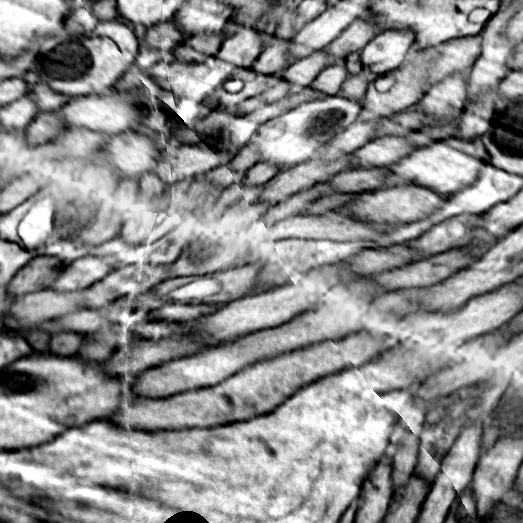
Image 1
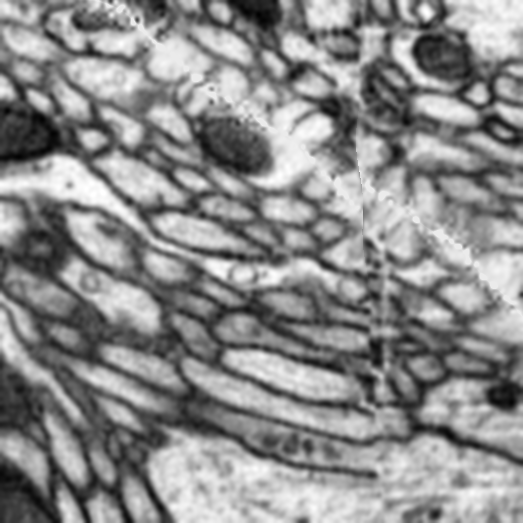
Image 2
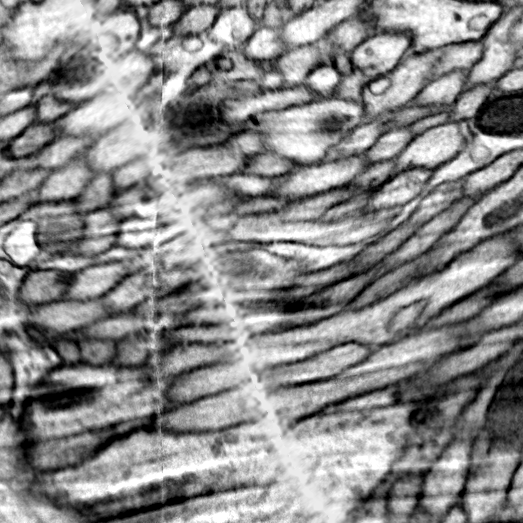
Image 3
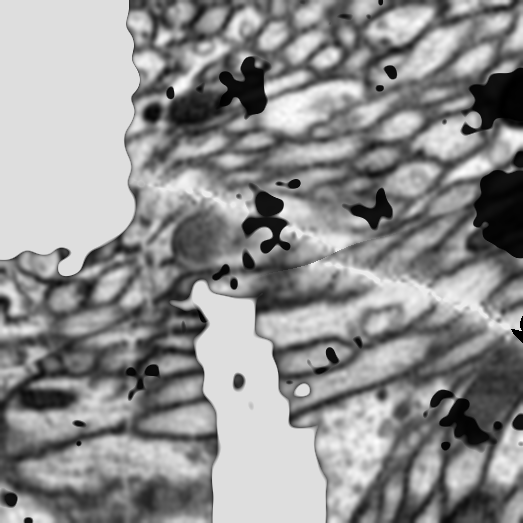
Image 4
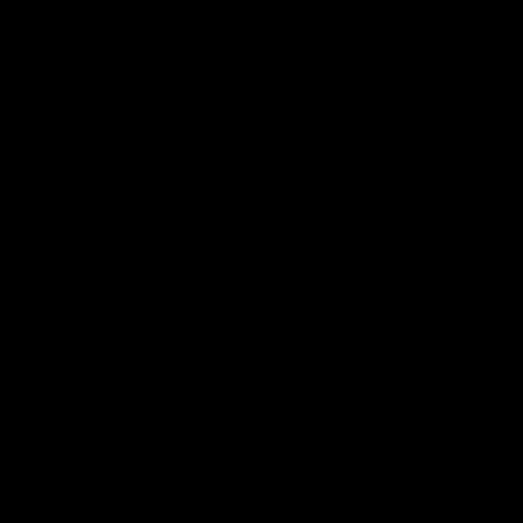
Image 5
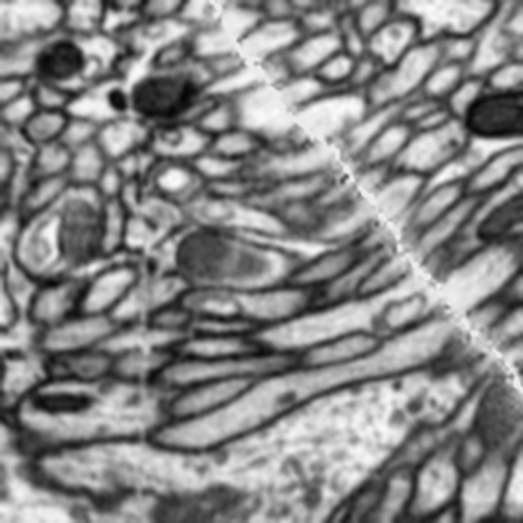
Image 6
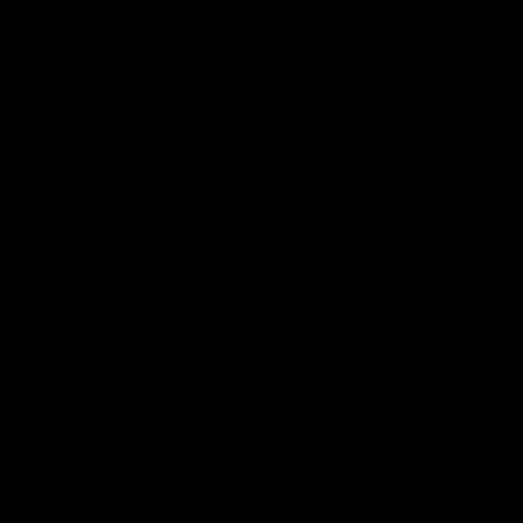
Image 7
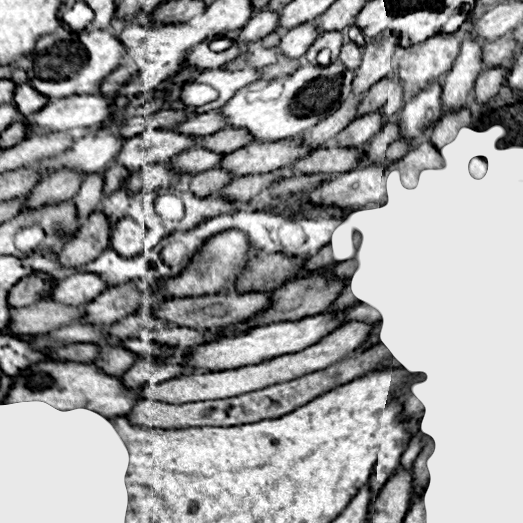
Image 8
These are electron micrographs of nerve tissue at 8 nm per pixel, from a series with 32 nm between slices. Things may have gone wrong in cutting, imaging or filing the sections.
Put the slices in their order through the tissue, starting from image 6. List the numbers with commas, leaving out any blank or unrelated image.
6, 4, 3, 1, 8, 2

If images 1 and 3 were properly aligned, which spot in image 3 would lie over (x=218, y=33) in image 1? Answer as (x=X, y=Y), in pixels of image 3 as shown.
(x=212, y=8)

